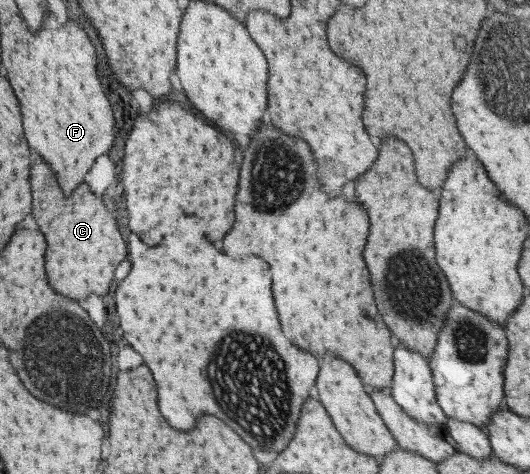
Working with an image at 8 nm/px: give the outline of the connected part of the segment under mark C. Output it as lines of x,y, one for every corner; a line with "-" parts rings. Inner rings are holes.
42,158
32,166
32,206
34,218
46,236
46,274
56,292
72,300
84,300
88,294
108,294
116,266
126,258
126,244
118,232
116,220
108,212
106,204
90,192
83,182
66,198
46,162

